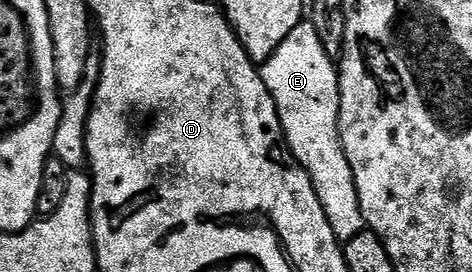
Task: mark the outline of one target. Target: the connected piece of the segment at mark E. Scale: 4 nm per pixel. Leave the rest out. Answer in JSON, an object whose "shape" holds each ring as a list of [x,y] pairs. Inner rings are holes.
{"shape":[[[302,22],[294,26],[290,34],[286,34],[282,46],[278,46],[278,50],[274,50],[272,57],[259,65],[259,69],[266,90],[270,90],[274,98],[274,106],[282,122],[288,149],[308,171],[308,177],[318,194],[318,202],[322,202],[322,210],[326,210],[326,222],[330,222],[330,230],[334,230],[337,240],[347,242],[359,232],[365,231],[366,225],[362,206],[358,202],[354,174],[350,170],[350,162],[346,162],[346,154],[340,141],[340,73],[337,61],[330,54],[326,54],[326,46],[322,46],[318,30],[314,30],[312,23]]]}

